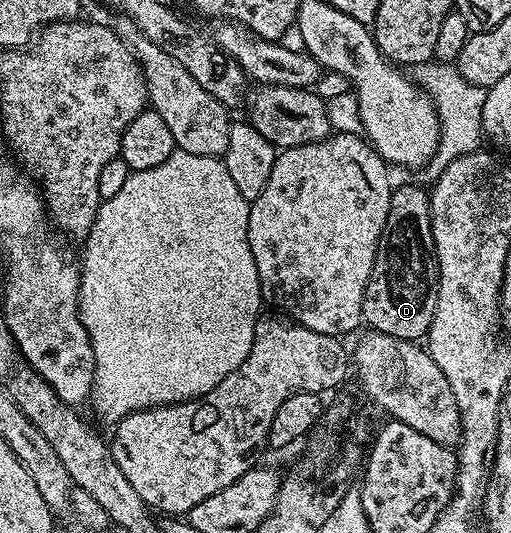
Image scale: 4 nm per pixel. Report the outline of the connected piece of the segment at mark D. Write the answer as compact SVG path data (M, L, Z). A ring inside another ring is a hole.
M397 185L392 192L390 212L386 216L384 231L376 249L376 259L370 280L366 284L366 292L362 300L363 321L369 322L371 329L377 334L389 334L395 338L420 340L427 335L434 308L438 304L438 276L440 265L436 259L434 236L430 228L429 191L420 186Z

